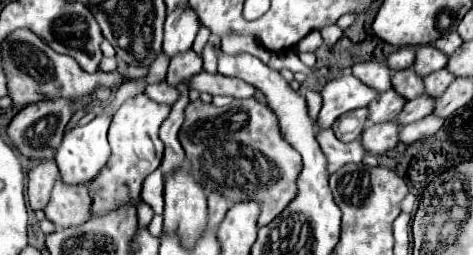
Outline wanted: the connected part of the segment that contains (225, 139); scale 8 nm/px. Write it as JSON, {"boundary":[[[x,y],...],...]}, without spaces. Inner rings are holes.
{"boundary":[[[200,99],[184,111],[178,139],[186,151],[190,175],[210,193],[216,191],[232,203],[256,201],[260,205],[258,227],[268,225],[296,195],[300,155],[280,137],[276,117],[262,101],[234,99],[226,107],[214,107]]]}

